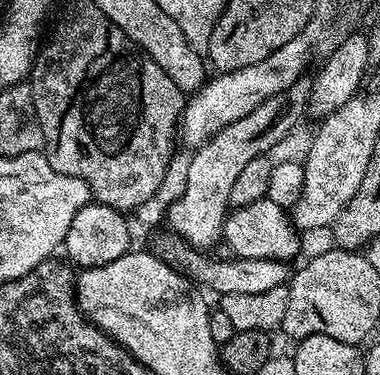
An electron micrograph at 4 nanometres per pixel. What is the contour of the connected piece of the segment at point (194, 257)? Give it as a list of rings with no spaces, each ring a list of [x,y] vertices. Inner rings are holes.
[[[179,238],[160,240],[154,247],[155,255],[171,266],[174,271],[189,281],[200,284],[212,284],[216,294],[266,294],[266,290],[284,288],[290,280],[290,268],[285,261],[270,258],[227,258],[228,260],[212,261],[208,254],[197,250]]]

